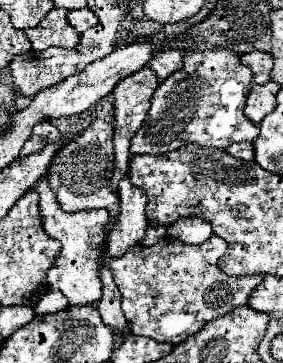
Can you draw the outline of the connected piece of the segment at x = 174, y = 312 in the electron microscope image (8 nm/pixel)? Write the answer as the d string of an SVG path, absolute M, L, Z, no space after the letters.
M212 235L198 247L162 239L152 247L136 245L122 257L112 259L114 281L122 293L122 311L132 325L132 333L178 345L186 337L196 335L214 317L248 305L252 291L264 281L264 275L238 279L224 275L216 267L216 261L227 248L226 241L218 235Z

